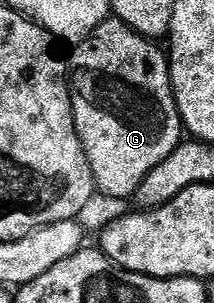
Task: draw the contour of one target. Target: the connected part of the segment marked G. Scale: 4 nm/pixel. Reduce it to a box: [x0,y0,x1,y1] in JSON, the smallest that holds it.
[68,16,183,198]

